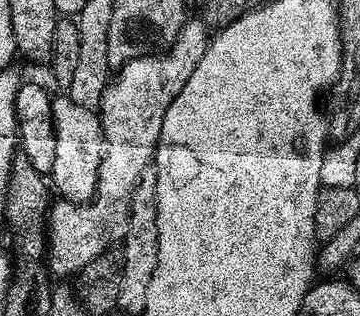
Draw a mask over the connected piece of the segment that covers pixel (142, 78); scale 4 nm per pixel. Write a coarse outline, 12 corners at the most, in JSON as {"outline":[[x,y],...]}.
{"outline":[[189,19],[170,49],[108,80],[95,196],[56,200],[52,278],[122,242],[161,123],[209,44]]}

